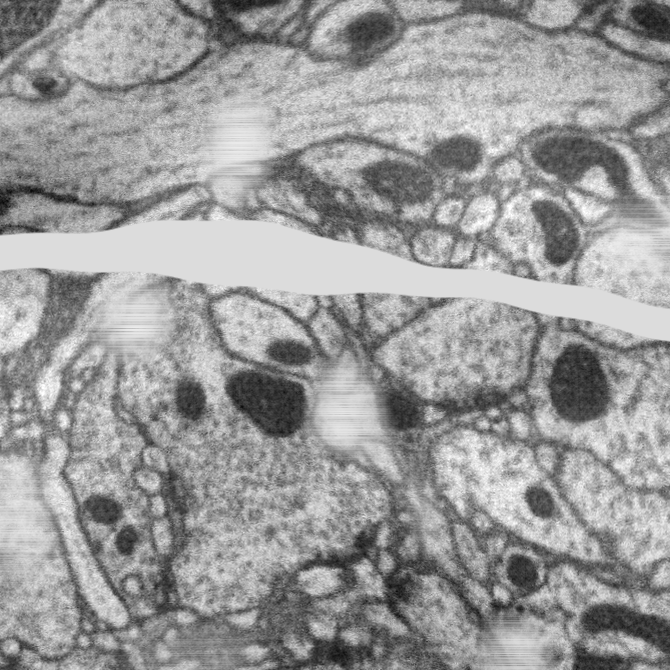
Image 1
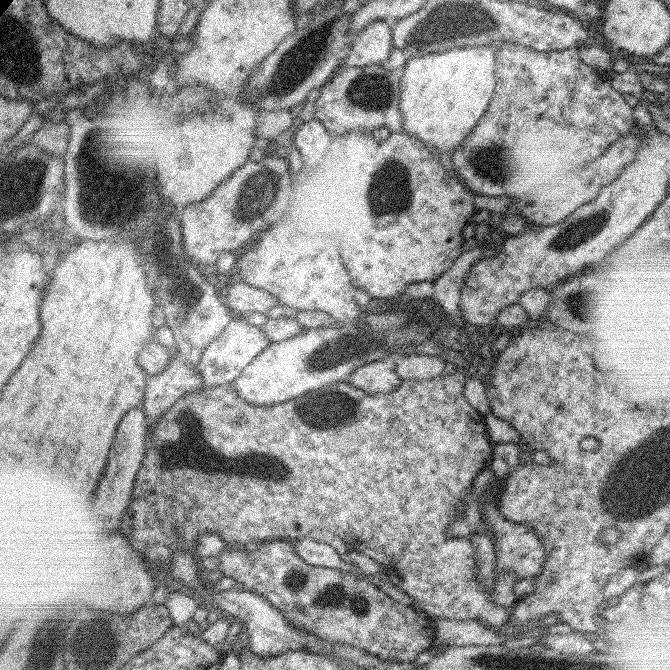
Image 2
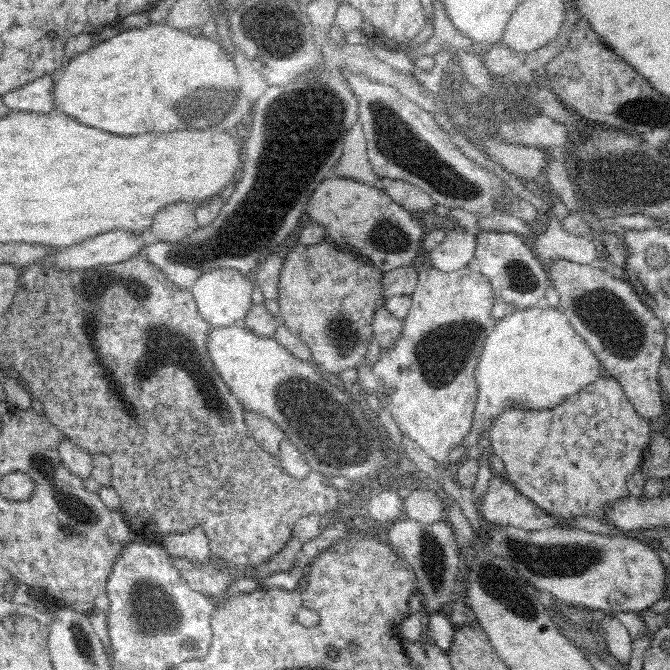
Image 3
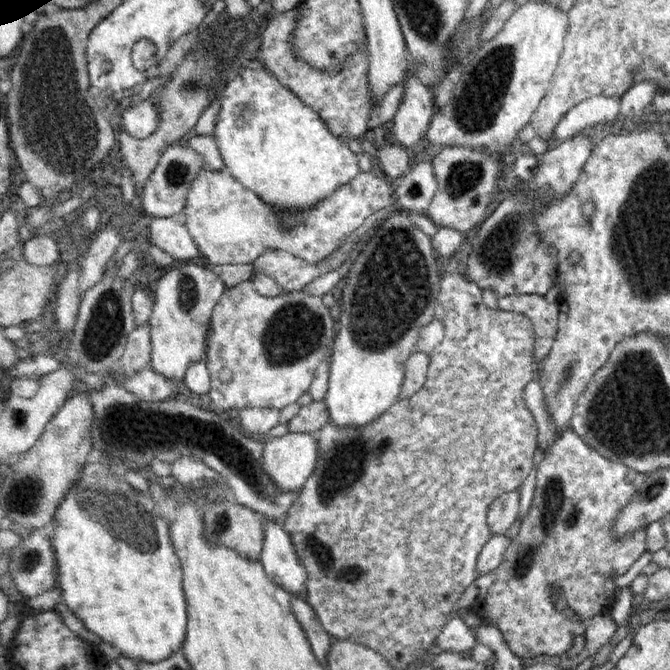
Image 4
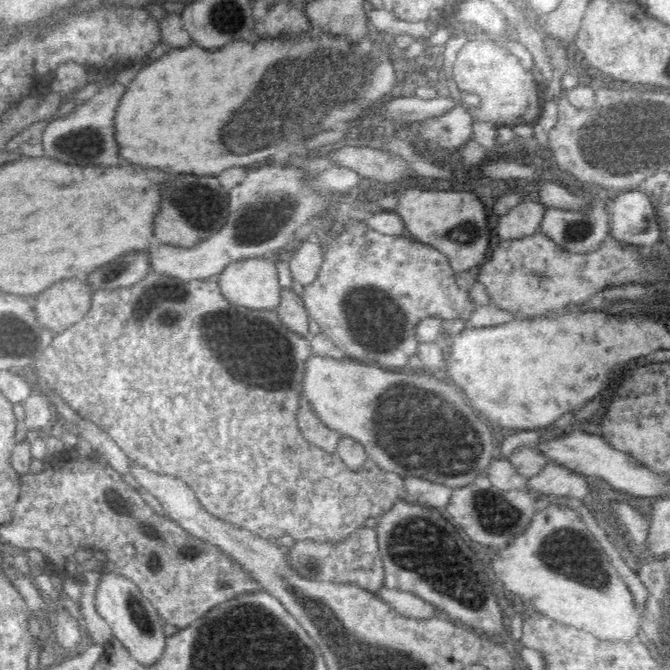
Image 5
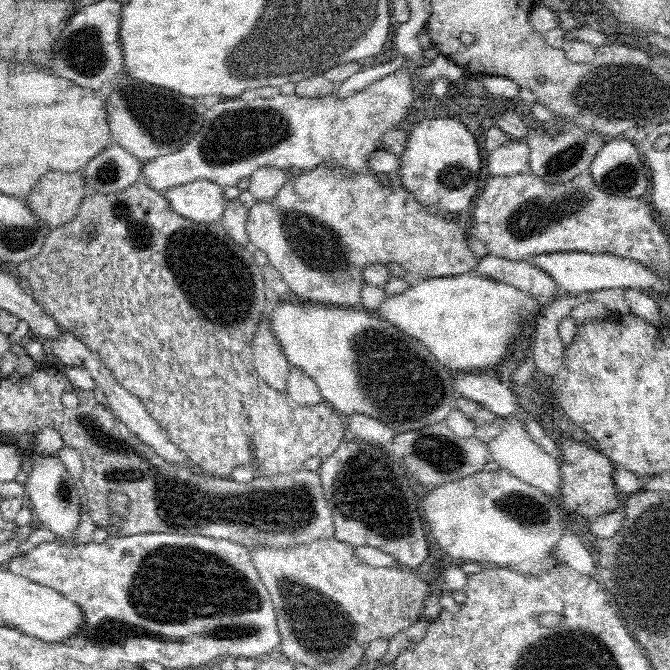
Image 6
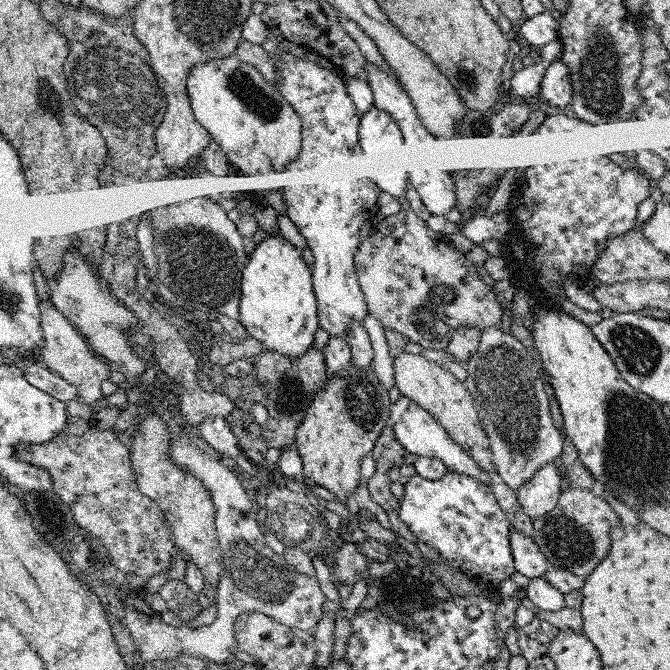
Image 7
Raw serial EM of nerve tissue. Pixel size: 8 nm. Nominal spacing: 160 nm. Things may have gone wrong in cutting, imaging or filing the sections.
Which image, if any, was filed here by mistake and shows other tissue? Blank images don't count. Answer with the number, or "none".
7

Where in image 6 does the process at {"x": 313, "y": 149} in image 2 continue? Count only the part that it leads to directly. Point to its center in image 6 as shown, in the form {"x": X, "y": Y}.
{"x": 512, "y": 160}

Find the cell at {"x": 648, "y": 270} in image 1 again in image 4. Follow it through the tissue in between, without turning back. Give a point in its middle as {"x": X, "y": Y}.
{"x": 282, "y": 150}

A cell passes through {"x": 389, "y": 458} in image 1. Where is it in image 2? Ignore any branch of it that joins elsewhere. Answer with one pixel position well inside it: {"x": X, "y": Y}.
{"x": 425, "y": 366}

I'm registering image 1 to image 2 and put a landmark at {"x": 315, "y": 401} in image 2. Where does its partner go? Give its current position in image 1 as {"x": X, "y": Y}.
{"x": 270, "y": 381}

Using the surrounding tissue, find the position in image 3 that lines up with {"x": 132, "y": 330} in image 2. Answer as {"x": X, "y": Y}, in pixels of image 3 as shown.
{"x": 191, "y": 202}

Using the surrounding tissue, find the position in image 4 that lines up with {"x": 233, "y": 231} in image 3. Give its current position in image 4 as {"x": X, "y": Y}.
{"x": 234, "y": 463}

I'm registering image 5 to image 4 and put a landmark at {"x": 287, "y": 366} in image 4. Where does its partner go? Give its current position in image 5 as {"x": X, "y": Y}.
{"x": 357, "y": 312}

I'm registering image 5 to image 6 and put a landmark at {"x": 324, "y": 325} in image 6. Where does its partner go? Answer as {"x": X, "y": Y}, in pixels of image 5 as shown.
{"x": 371, "y": 388}

